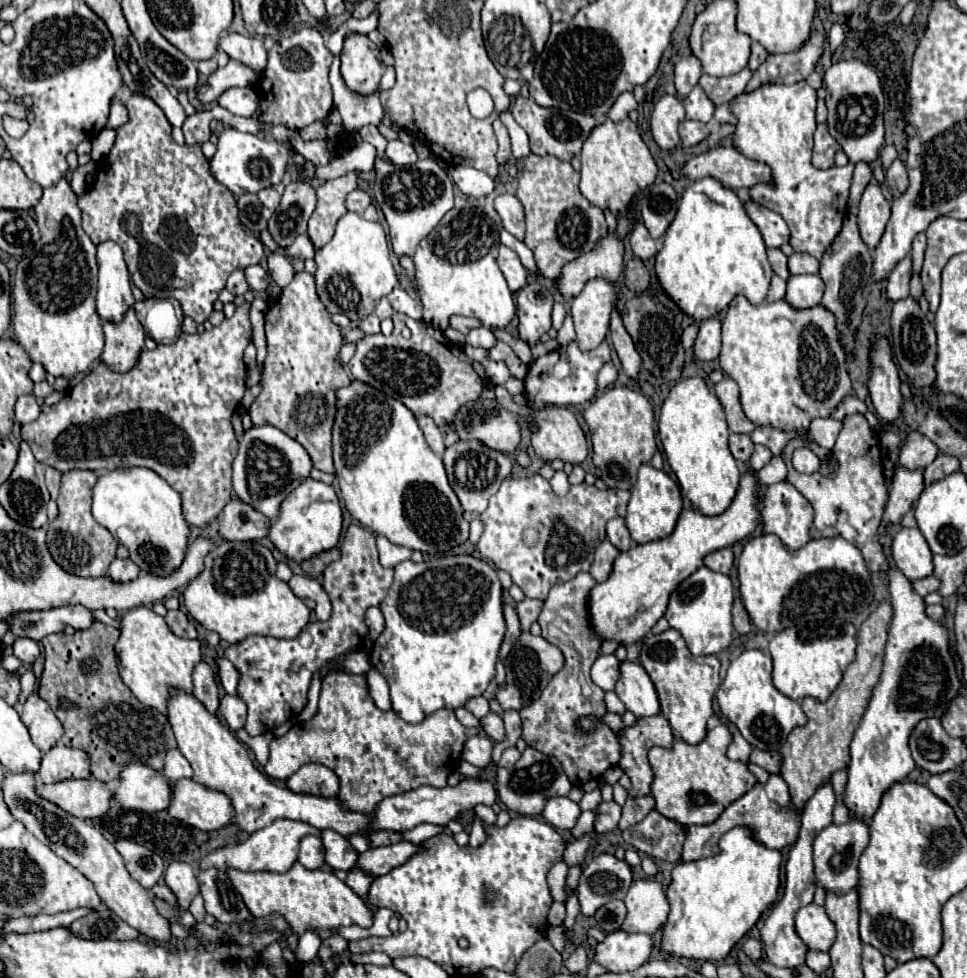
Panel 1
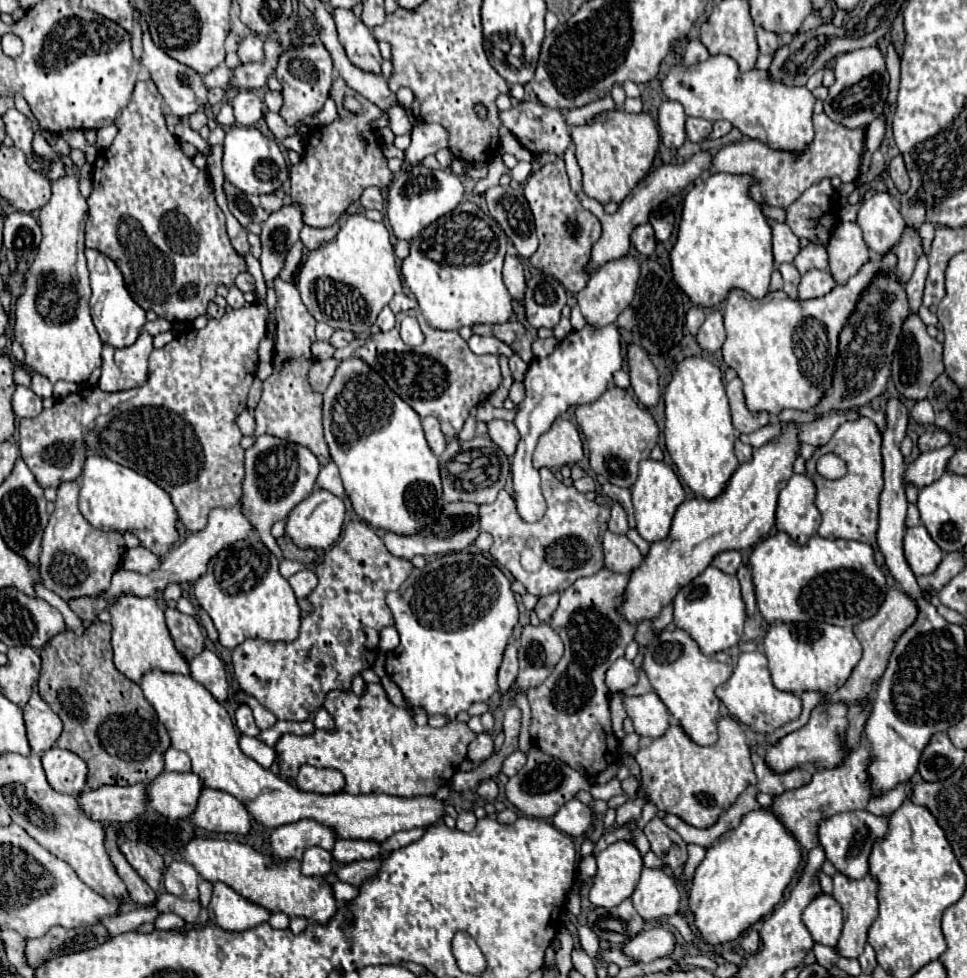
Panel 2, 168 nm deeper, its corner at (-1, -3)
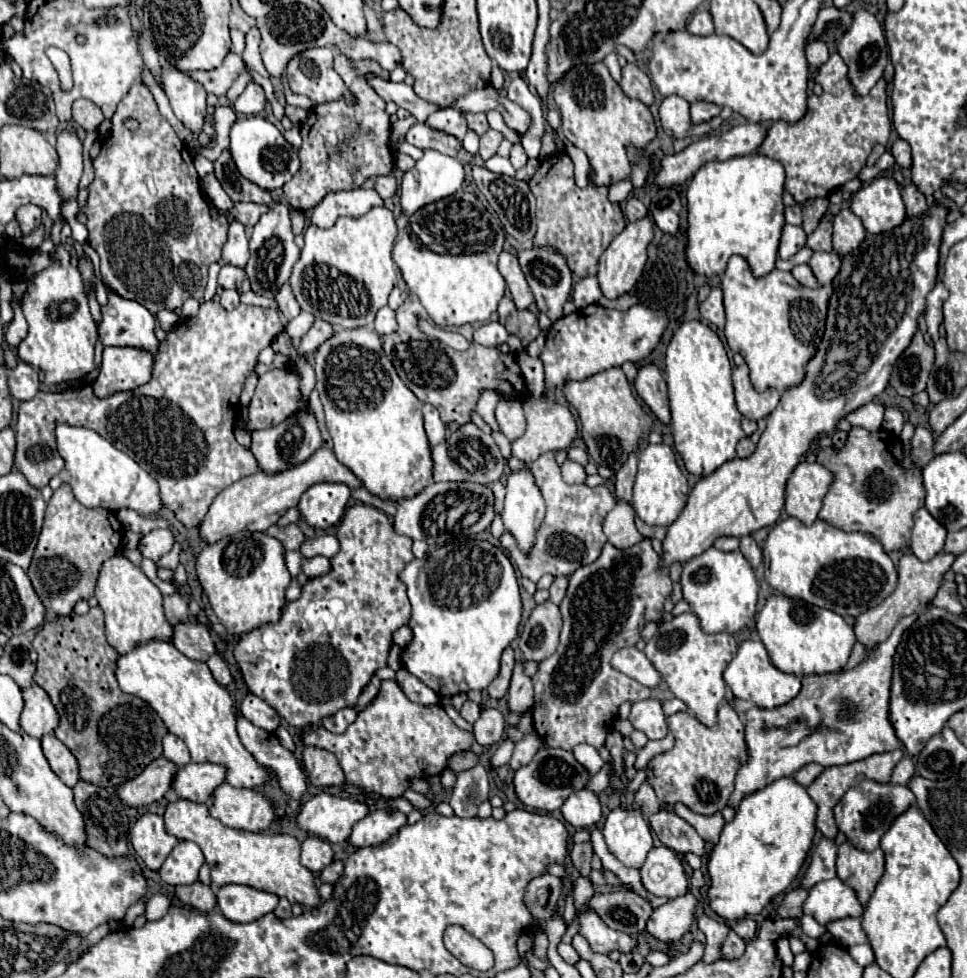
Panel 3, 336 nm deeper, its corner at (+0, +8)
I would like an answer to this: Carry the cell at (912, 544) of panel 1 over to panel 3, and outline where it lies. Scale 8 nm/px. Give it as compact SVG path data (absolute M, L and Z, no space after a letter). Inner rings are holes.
M921 508L915 514L915 526L911 536L911 552L919 560L931 560L943 550L947 530L925 510Z

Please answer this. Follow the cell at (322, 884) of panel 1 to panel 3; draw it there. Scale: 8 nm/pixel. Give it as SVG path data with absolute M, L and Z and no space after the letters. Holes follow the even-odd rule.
M175 800L165 810L167 832L179 840L195 842L211 868L211 886L221 888L225 884L243 884L257 890L265 890L277 896L285 896L291 904L305 908L319 906L319 892L313 884L313 874L299 862L301 844L287 834L253 834L229 828L209 814L207 804L191 800Z

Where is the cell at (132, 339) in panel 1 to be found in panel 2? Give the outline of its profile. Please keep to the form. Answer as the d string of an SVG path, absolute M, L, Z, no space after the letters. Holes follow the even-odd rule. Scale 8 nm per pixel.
M142 331L134 345L102 351L102 377L98 387L104 391L124 391L140 387L148 379L148 355L152 351L152 335Z

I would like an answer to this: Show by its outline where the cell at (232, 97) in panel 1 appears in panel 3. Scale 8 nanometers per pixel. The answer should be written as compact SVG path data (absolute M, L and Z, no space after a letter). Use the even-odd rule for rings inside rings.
M249 82L245 92L235 100L235 112L245 114L245 116L253 116L253 114L263 112L265 104L267 104L267 98L265 98L263 88L255 82Z

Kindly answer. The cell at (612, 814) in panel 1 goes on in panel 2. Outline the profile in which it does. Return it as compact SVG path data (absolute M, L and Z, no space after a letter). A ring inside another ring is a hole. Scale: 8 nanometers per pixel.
M636 799L636 801L626 801L624 805L616 807L616 825L624 825L624 823L630 823L632 819L636 819L642 811L642 805L644 801L642 799Z

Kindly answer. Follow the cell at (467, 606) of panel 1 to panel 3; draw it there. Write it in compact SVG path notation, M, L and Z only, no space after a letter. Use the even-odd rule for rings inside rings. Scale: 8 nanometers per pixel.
M485 540L445 544L435 550L435 556L429 554L423 560L413 558L401 572L401 580L407 584L407 594L413 606L409 622L413 628L413 640L403 650L403 666L441 698L467 690L485 690L497 676L501 654L517 638L521 624L519 584L507 554Z

